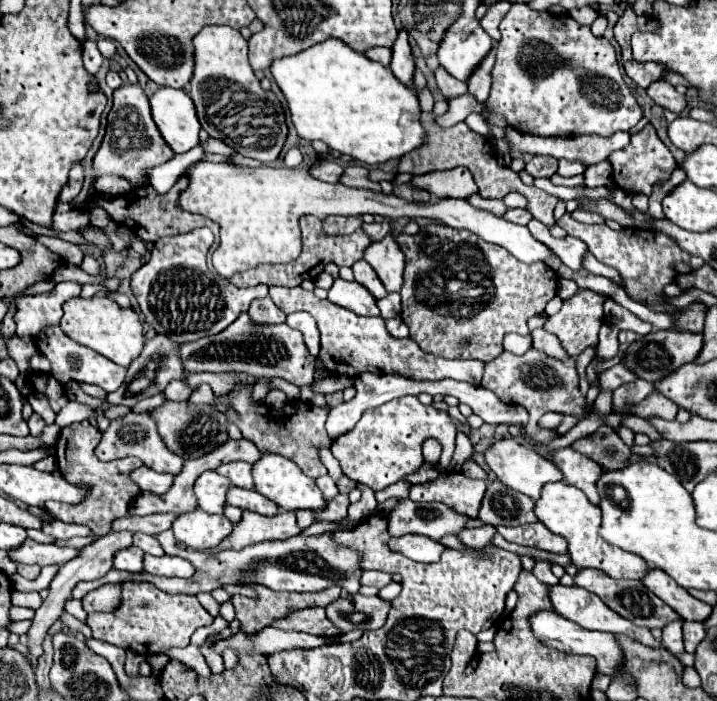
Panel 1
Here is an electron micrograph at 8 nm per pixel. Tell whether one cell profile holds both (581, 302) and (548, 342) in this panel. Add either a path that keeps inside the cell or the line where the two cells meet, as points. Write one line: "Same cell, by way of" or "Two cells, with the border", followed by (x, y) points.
Two cells, with the border (543, 328), (557, 335), (558, 339), (568, 350), (568, 353), (574, 358)

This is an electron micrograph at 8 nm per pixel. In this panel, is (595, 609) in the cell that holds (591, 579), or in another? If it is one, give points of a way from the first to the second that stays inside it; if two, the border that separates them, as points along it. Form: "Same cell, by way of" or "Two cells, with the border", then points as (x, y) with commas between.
Two cells, with the border (575, 584), (598, 595), (610, 609), (616, 611), (618, 615), (625, 617), (634, 625), (647, 627), (651, 630)

